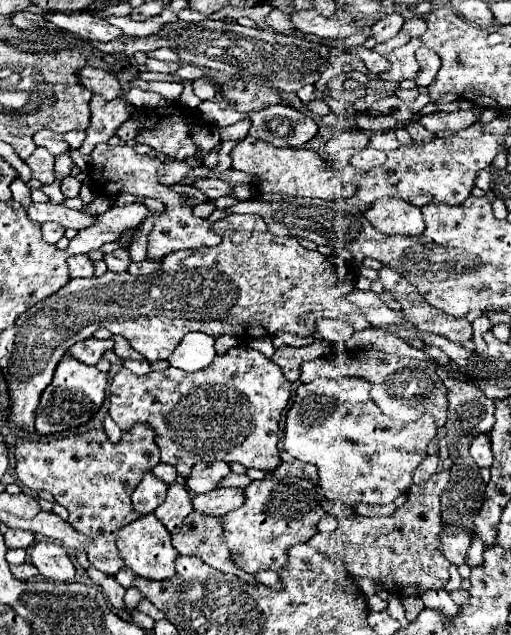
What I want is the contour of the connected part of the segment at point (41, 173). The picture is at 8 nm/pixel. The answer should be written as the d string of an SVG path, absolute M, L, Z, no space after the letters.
M36 147L26 159L26 165L32 169L32 177L42 185L50 185L54 181L54 157L44 147Z

